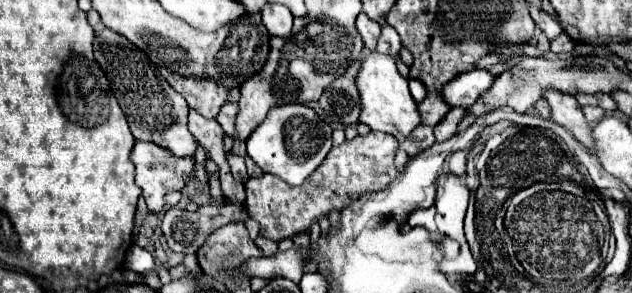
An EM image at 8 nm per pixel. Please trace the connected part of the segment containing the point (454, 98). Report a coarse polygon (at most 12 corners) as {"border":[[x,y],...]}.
{"border":[[473,68],[445,84],[451,106],[469,108],[493,86],[495,74]]}

